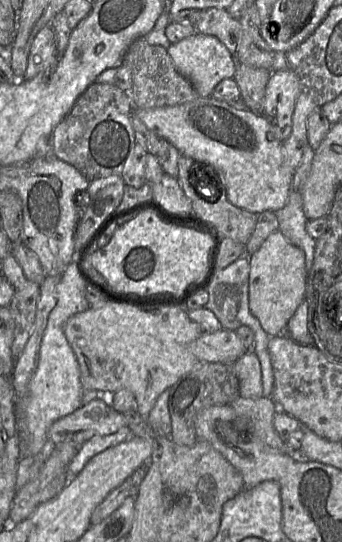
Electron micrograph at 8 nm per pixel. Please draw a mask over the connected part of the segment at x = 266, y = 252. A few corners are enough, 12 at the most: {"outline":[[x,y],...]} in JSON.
{"outline":[[280,230],[249,256],[249,309],[283,334],[306,257]]}

